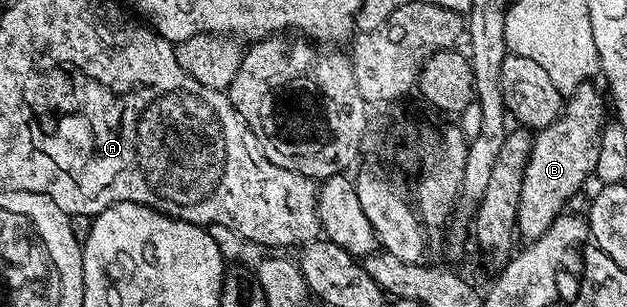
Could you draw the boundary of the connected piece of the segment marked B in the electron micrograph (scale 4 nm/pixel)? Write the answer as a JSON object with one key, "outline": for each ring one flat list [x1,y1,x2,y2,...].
{"outline":[[587,81,577,87,565,100,558,119,533,136,530,156,522,173,515,219,517,234,521,238,523,235,523,240,539,239,551,230,567,210,566,202,581,189,586,178,594,175,598,138,602,136,602,125,608,115,603,92,598,92,594,85]]}

